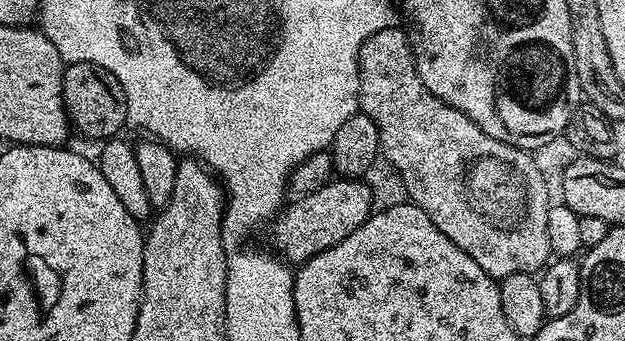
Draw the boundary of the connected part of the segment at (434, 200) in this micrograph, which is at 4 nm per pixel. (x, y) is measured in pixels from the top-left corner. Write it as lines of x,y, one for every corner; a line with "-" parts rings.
396,25
389,29
381,29
381,33
373,33
373,37
366,39
359,50
359,111
369,116
373,125
377,125
382,158
384,160
387,158
395,166
395,171
399,174
404,189
407,190
406,198
416,203
425,213
429,213
429,221
433,221
433,225
437,225
437,229
441,229
441,233
445,233
445,237
449,237
453,245
465,249
465,253
469,253
469,257
473,257
473,261
477,261
477,265
481,265
481,269
485,269
485,273
489,273
492,279
502,281
513,273
538,272
547,266
553,255
549,245
549,209
553,206
553,198
551,199
551,191
543,180
543,171
539,168
538,161
531,156
534,154
530,150
514,147
505,141
497,141
497,137
489,137
489,133
485,133
485,129
481,129
469,117
465,117
463,111
458,111
445,101
433,97
433,93
425,89
417,73
413,44
408,32
404,28
402,31
401,27

